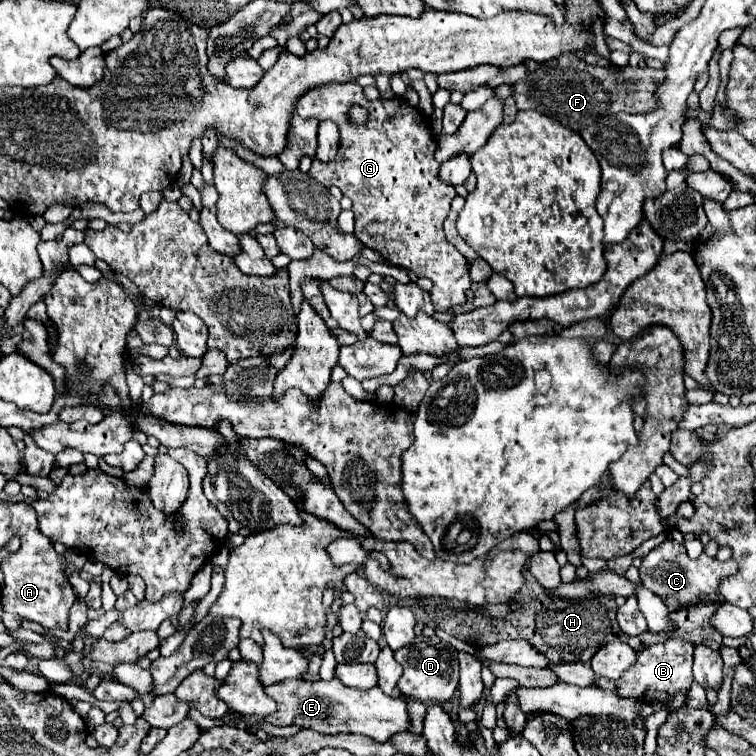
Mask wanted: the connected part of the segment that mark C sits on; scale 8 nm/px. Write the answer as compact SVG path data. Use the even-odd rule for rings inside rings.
M671 539L657 545L655 549L651 549L649 555L643 557L643 563L639 567L641 583L647 589L651 589L655 595L659 595L669 609L681 609L681 607L699 605L703 595L719 593L721 581L735 575L737 571L739 571L739 565L735 563L735 559L717 561L715 557L709 557L705 553L701 557L697 557L697 559L689 559L685 547L671 541Z

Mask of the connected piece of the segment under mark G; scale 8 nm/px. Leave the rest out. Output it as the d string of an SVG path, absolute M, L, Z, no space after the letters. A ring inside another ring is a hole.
M335 83L309 91L299 99L295 113L305 119L331 119L339 127L337 157L329 163L313 159L309 175L325 187L337 185L353 201L355 237L365 247L377 251L387 263L411 269L419 277L429 277L435 287L430 294L437 311L449 311L455 305L467 303L465 293L471 287L469 267L443 235L443 221L457 193L451 185L437 179L439 163L433 157L435 139L427 117L401 97L369 101L357 83ZM353 103L369 111L369 119L361 127L347 121L347 111Z

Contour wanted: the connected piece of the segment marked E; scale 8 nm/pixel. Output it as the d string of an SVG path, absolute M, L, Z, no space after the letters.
M297 679L279 683L275 687L265 687L265 691L277 703L277 711L265 717L265 721L279 727L295 725L299 729L313 729L317 733L359 733L371 737L377 743L385 743L393 735L411 729L407 703L403 699L385 695L379 687L355 691L351 687L345 687L339 679L319 679L315 683L307 679Z

